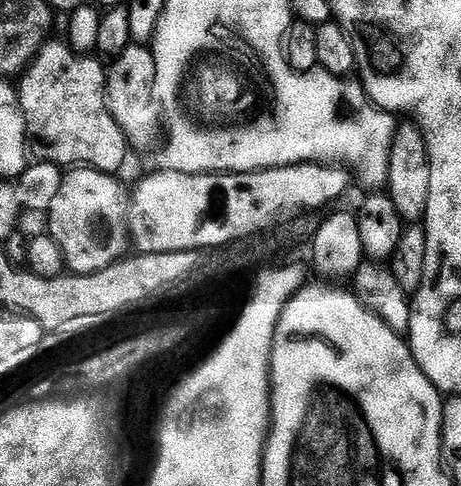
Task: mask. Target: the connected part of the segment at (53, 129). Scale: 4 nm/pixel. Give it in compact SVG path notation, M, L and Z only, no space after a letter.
M47 41L21 75L22 83L17 83L16 86L18 107L22 110L26 125L29 153L37 161L51 162L52 165L63 168L95 166L95 171L98 172L118 172L126 162L128 143L106 102L107 67L101 66L97 57L79 52L65 41L62 42Z

